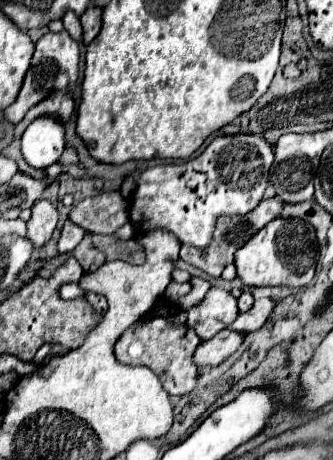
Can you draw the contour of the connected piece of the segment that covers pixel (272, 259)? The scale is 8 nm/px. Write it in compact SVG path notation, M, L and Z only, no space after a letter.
M273 219L263 231L253 235L235 255L235 267L239 279L249 287L303 287L315 275L317 263L317 239L315 229L303 219Z

